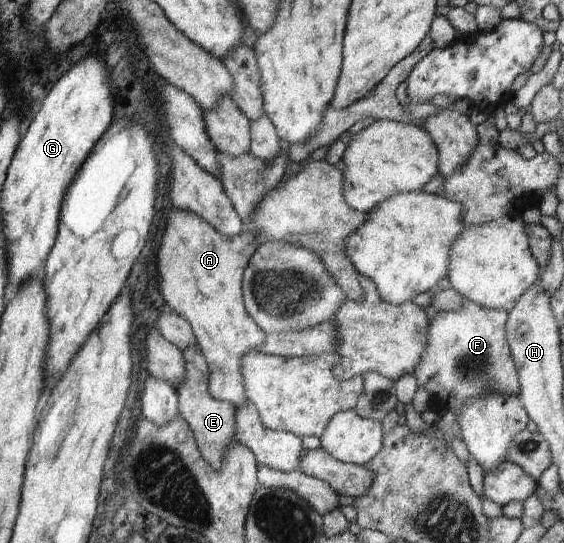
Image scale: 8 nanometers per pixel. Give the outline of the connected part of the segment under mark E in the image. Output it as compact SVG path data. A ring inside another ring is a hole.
M198 345L188 346L183 353L185 359L185 381L182 380L175 387L177 393L179 415L192 430L196 445L203 458L217 470L222 463L223 451L227 443L235 441L235 409L232 404L217 400L209 392L209 369L205 357Z

